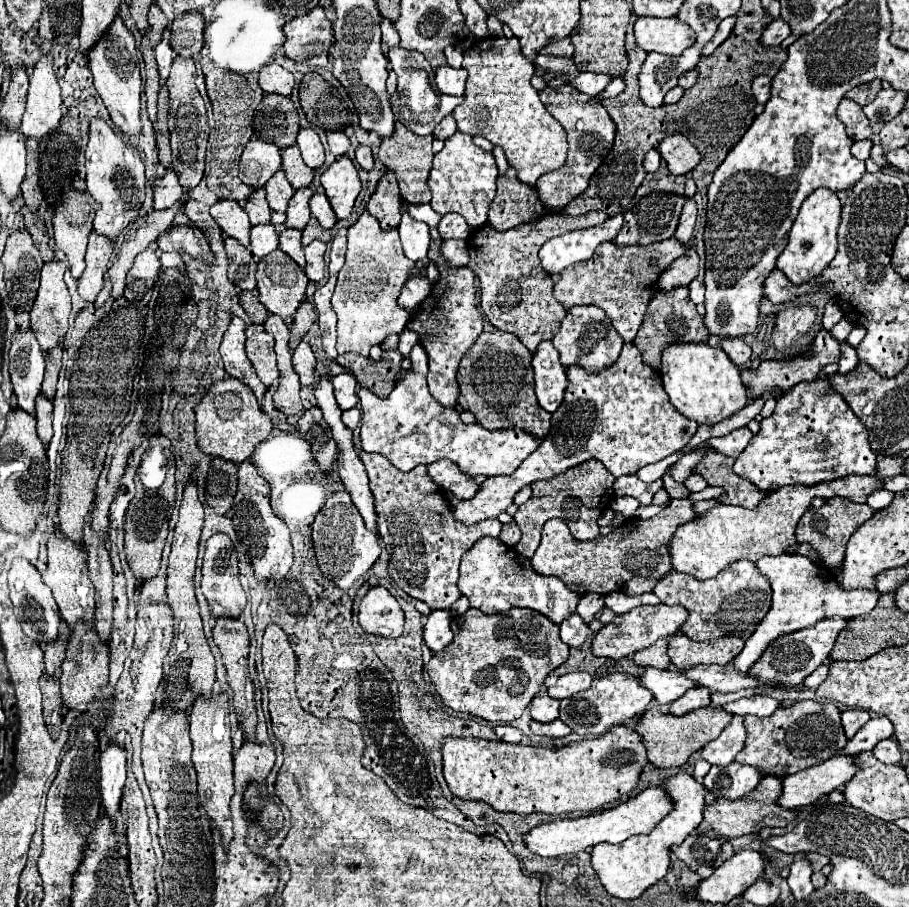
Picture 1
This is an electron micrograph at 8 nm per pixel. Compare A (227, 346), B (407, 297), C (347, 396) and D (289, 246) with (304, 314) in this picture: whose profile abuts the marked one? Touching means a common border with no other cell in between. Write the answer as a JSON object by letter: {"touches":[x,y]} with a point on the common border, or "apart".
{"A":"apart","B":"apart","C":"apart","D":"apart"}

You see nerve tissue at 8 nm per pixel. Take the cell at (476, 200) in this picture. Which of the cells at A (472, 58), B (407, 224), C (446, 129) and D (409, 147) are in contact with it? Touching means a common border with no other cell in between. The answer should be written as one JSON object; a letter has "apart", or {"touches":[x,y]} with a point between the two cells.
{"A":{"touches":[464,132]},"B":"apart","C":{"touches":[450,136]},"D":{"touches":[428,179]}}

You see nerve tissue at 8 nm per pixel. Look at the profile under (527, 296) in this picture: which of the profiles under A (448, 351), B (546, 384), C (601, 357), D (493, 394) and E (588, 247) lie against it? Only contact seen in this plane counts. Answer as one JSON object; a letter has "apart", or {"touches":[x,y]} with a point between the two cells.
{"A":{"touches":[471,270]},"B":{"touches":[540,343]},"C":{"touches":[560,325]},"D":{"touches":[518,338]},"E":{"touches":[562,234]}}

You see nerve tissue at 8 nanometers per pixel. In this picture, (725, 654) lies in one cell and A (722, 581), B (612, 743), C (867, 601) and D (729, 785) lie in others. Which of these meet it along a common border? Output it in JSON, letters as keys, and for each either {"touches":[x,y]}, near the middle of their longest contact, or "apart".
{"A":{"touches":[712,639]},"B":"apart","C":{"touches":[739,652]},"D":"apart"}

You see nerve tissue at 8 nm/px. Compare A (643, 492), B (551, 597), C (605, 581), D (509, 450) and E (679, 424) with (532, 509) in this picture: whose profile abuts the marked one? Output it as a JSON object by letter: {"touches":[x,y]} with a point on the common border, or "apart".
{"A":{"touches":[613,487]},"B":{"touches":[521,554]},"C":{"touches":[568,530]},"D":"apart","E":{"touches":[575,466]}}

